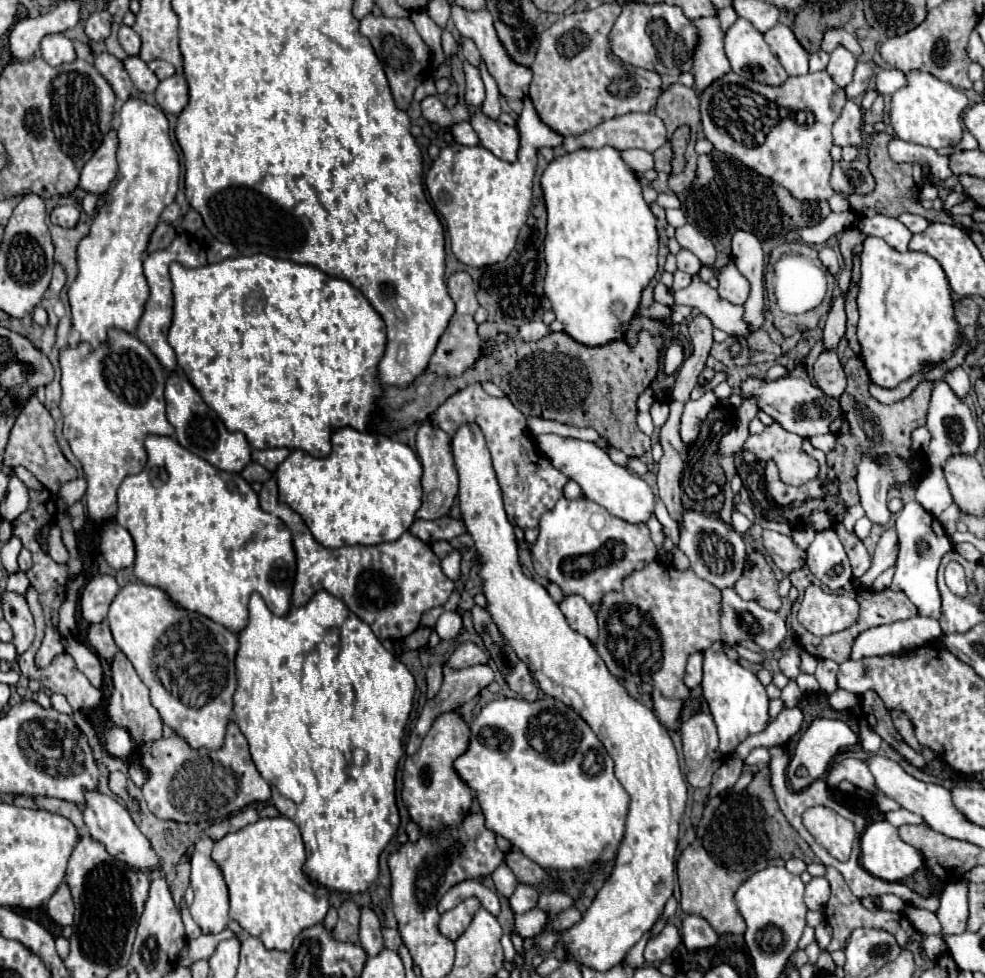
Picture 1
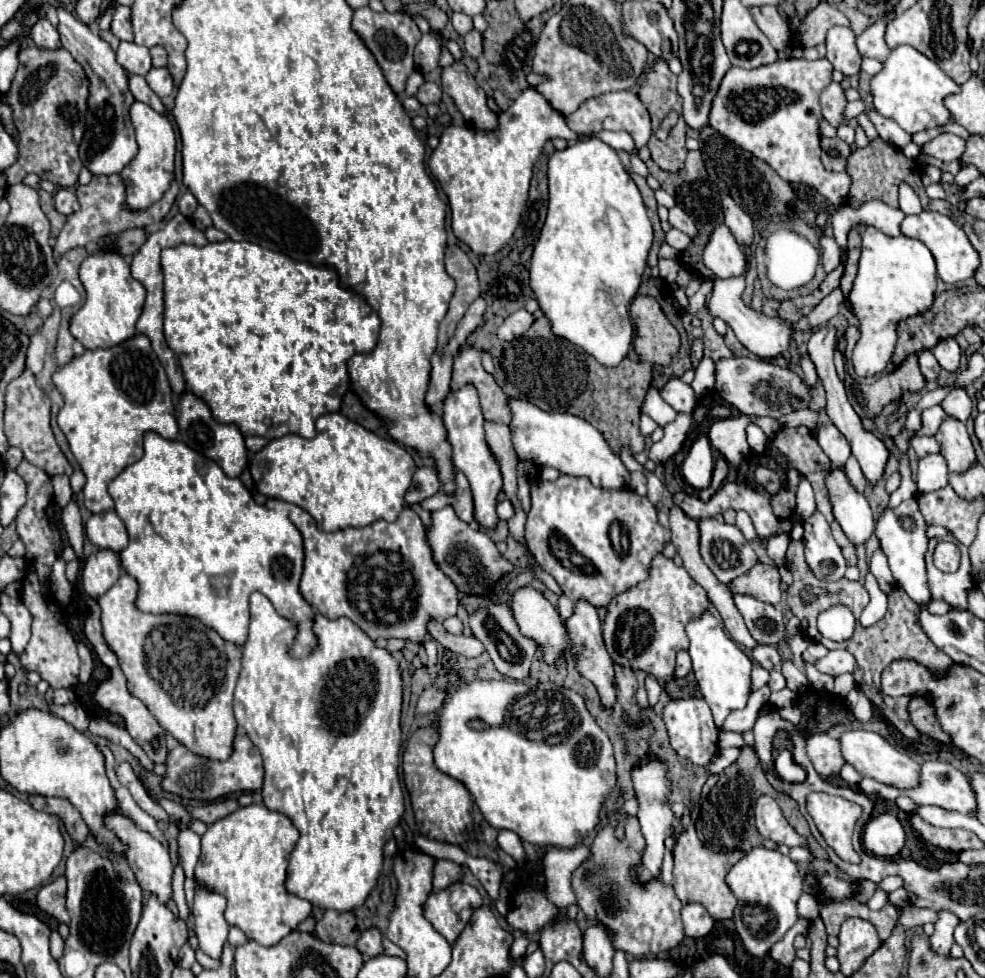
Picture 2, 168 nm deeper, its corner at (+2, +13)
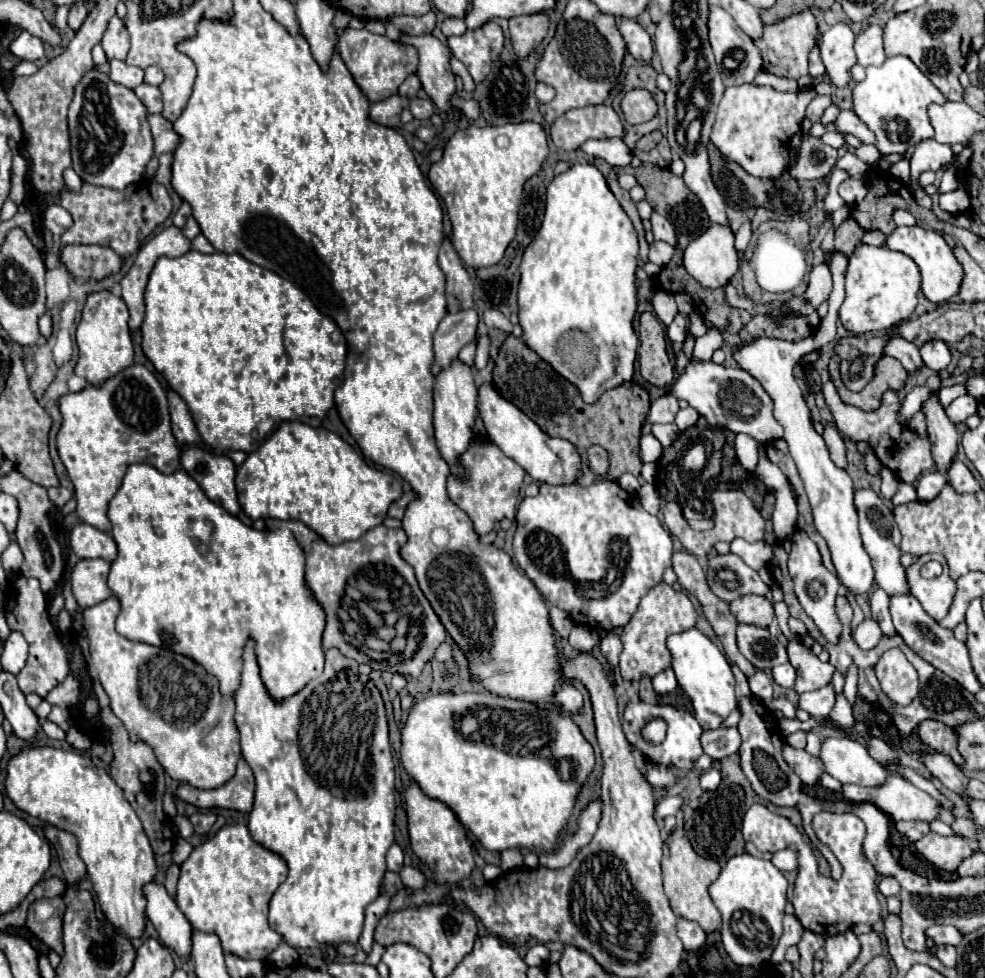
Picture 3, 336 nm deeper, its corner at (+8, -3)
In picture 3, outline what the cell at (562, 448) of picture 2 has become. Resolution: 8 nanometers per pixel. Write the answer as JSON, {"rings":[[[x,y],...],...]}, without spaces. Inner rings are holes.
{"rings":[[[484,382],[478,388],[478,414],[484,422],[488,438],[516,464],[520,464],[534,480],[546,484],[572,484],[580,476],[580,458],[576,448],[560,438],[550,438],[520,408],[494,392],[494,384]]]}

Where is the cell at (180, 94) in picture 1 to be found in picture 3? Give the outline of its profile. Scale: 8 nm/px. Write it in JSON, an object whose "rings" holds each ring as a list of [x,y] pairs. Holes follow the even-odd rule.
{"rings":[[[140,84],[138,88],[134,88],[134,94],[144,102],[144,106],[148,108],[150,114],[160,114],[162,112],[162,94],[160,94],[158,86]]]}

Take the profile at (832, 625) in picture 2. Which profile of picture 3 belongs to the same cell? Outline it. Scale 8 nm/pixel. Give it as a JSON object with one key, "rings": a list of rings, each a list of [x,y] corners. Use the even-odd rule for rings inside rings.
{"rings":[[[802,530],[794,532],[790,542],[792,542],[792,550],[790,550],[790,556],[788,556],[788,572],[794,580],[794,592],[800,600],[800,604],[802,604],[802,608],[806,610],[806,614],[816,622],[816,626],[828,638],[828,642],[836,644],[838,636],[840,636],[840,630],[842,630],[840,624],[834,624],[836,622],[834,600],[836,600],[836,590],[840,586],[840,580],[822,566],[820,552],[818,552],[816,544],[806,536],[806,532],[802,532]]]}

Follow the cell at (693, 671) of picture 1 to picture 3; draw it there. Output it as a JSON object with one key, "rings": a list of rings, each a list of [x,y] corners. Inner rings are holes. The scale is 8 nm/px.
{"rings":[[[666,668],[666,670],[662,670],[660,674],[656,674],[656,676],[652,678],[652,688],[654,688],[656,694],[672,692],[676,686],[678,686],[678,682],[676,682],[676,676],[674,676],[672,668]]]}

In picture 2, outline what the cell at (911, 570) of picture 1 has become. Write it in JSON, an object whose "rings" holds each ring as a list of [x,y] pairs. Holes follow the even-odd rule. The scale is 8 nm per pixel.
{"rings":[[[916,496],[904,500],[894,510],[884,510],[876,526],[876,536],[880,540],[884,554],[888,556],[894,582],[900,588],[904,588],[906,594],[920,606],[926,606],[932,600],[932,594],[928,588],[928,576],[926,576],[926,562],[924,562],[924,554],[930,542],[930,538],[926,536],[926,530],[928,530],[928,524],[924,524],[924,516],[920,516],[920,506],[916,504]]]}

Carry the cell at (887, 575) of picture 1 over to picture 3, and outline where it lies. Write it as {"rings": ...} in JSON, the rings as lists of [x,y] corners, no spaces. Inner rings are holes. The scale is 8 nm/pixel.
{"rings":[[[866,618],[854,632],[854,640],[862,650],[872,650],[880,642],[880,638],[882,638],[882,632],[872,618]]]}

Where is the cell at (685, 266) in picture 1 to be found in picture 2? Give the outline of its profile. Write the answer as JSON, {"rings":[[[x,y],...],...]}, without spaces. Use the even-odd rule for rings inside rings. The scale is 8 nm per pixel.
{"rings":[[[672,228],[672,230],[666,234],[666,242],[668,242],[670,246],[674,246],[678,252],[684,252],[684,248],[688,248],[688,244],[692,244],[692,238],[686,236],[684,232]]]}

